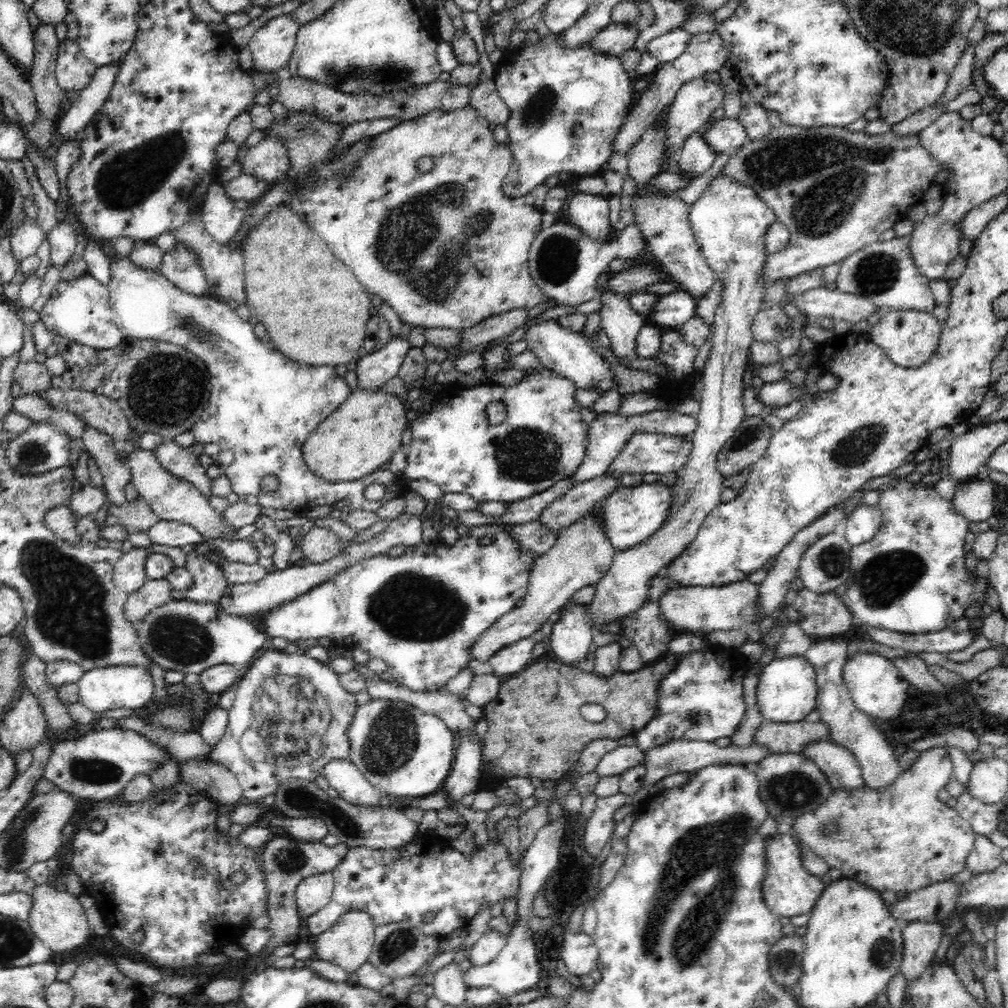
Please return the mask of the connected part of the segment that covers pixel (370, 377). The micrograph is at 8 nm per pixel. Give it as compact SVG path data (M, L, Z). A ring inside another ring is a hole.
M407 336L392 337L380 350L356 359L357 388L368 392L379 390L390 378L397 376L400 364L410 346Z

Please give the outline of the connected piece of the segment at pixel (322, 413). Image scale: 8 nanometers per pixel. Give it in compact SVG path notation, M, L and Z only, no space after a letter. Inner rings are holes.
M116 255L109 260L109 263L111 279L107 284L107 290L110 294L115 321L123 336L168 341L184 347L206 362L211 376L210 398L199 419L189 430L198 443L204 445L214 443L220 446L220 450L232 450L234 460L230 465L224 467L224 474L231 480L232 490L238 494L241 500L244 496L252 494L252 496L256 496L260 506L305 513L314 506L332 506L334 510L334 506L339 500L349 498L352 510L376 512L388 500L402 497L404 490L407 491L409 481L402 474L392 474L388 469L378 469L353 482L328 483L324 479L318 478L305 463L302 448L306 444L310 432L320 422L326 420L353 391L344 377L336 373L333 366L301 365L299 362L286 358L276 350L268 336L262 338L256 336L254 326L248 321L240 319L236 310L226 300L187 294L176 288L170 280L164 278L160 271L146 270L132 262L130 257ZM270 474L274 474L280 480L280 490L274 494L266 494L260 490L260 480ZM374 482L384 484L385 495L380 500L370 501L366 499L364 491L368 485Z

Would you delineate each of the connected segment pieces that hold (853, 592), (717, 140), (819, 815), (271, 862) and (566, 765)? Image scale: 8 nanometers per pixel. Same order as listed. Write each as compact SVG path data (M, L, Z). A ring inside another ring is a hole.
M904 478L895 480L890 487L881 492L877 507L882 513L882 524L878 532L868 542L853 546L850 550L850 568L851 576L847 581L847 585L841 592L841 599L846 603L854 618L866 626L872 628L881 628L882 630L891 630L892 632L902 632L905 634L931 634L931 632L940 632L948 628L950 622L954 622L956 618L964 616L964 610L968 606L976 606L980 602L985 603L986 590L988 590L989 577L980 577L977 574L970 575L970 570L964 561L964 540L968 534L968 521L960 514L953 505L953 502L942 498L934 489L922 485L922 483L907 482Z
M726 116L712 122L704 132L701 132L701 137L716 153L733 152L749 140L739 120Z
M946 745L935 746L928 750L922 751L919 754L918 760L910 766L907 772L901 773L898 776L894 785L887 787L886 789L874 790L870 789L868 786L864 786L862 789L855 790L832 790L830 796L826 798L826 802L822 802L816 810L810 810L806 814L800 814L793 817L791 823L790 834L794 835L797 841L802 841L802 845L806 845L822 857L822 860L828 863L830 868L837 868L843 874L844 877L852 878L858 880L868 886L870 889L877 890L879 893L886 892L886 890L896 892L914 892L914 890L926 888L935 882L950 881L954 874L962 872L966 869L966 858L970 854L970 850L974 848L974 840L976 834L970 823L964 818L962 818L958 811L953 808L951 809L938 798L938 794L941 792L942 788L946 788L953 778L954 765L952 765L952 757L948 755L948 749Z
M288 835L274 836L257 850L257 863L265 875L266 890L268 891L268 908L266 916L270 919L265 928L271 932L271 937L266 943L264 952L284 946L292 936L300 932L300 915L298 903L295 902L295 888L302 879L332 871L344 858L349 846L340 842L330 847L321 841L304 842L291 839Z
M667 653L659 661L646 664L641 670L632 673L619 671L608 679L561 662L542 660L534 661L525 670L502 679L497 698L483 708L483 717L488 722L488 729L482 738L483 776L478 791L494 791L498 784L506 782L508 776L558 782L571 770L571 766L589 742L599 738L619 739L642 730L656 714L658 686L677 666L678 657L680 655ZM587 703L605 706L609 711L608 716L602 722L587 722L580 714L581 706Z

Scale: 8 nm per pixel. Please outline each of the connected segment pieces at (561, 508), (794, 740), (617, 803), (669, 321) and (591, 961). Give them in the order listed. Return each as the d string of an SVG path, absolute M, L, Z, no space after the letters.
M604 474L575 484L564 496L554 499L537 520L550 530L562 531L610 496L620 486L619 477Z
M822 720L764 724L754 734L754 743L766 746L770 754L802 753L806 744L824 739L830 739L830 729Z
M614 793L598 797L592 816L587 820L584 830L584 850L596 858L610 840L615 820L615 810L630 803L631 796Z
M677 290L659 299L647 322L652 319L662 330L682 326L697 314L697 302L688 292Z
M568 928L562 934L560 958L571 975L581 977L597 968L599 950L592 935L574 933Z

